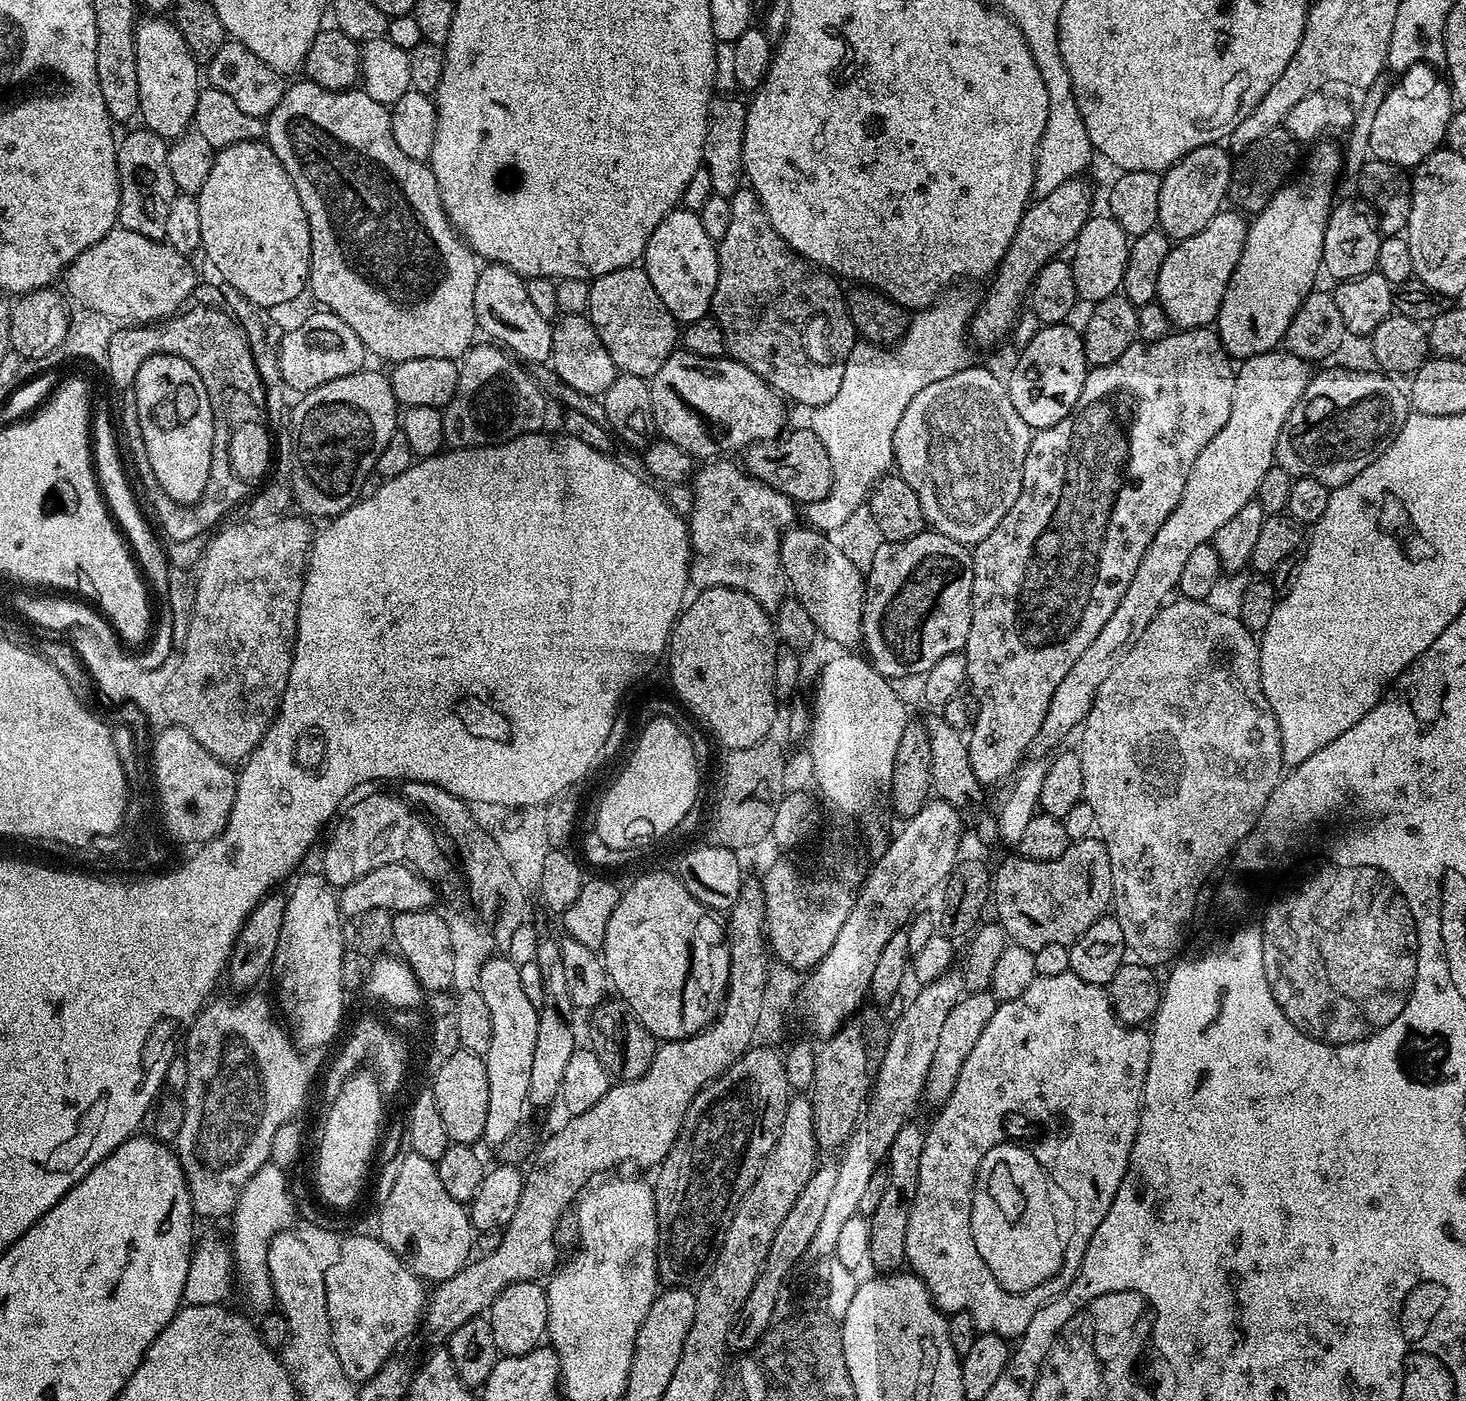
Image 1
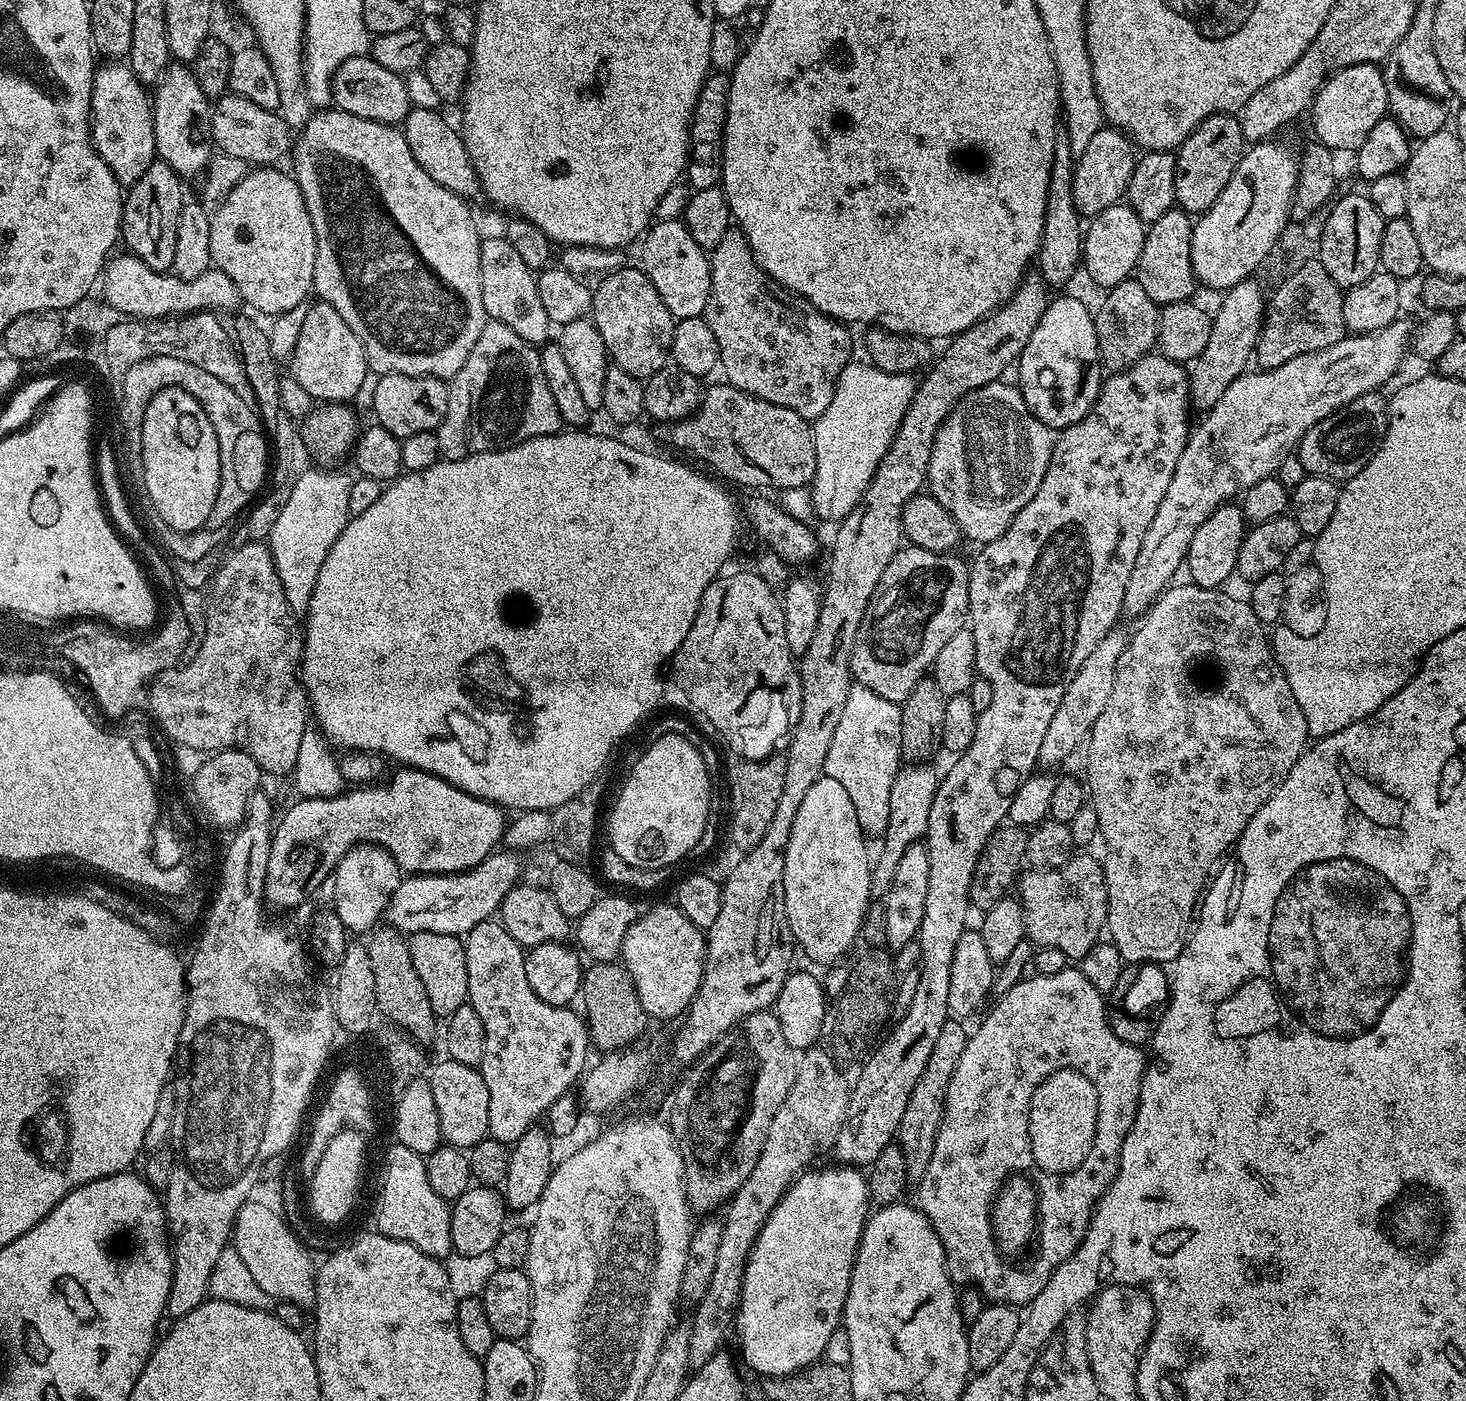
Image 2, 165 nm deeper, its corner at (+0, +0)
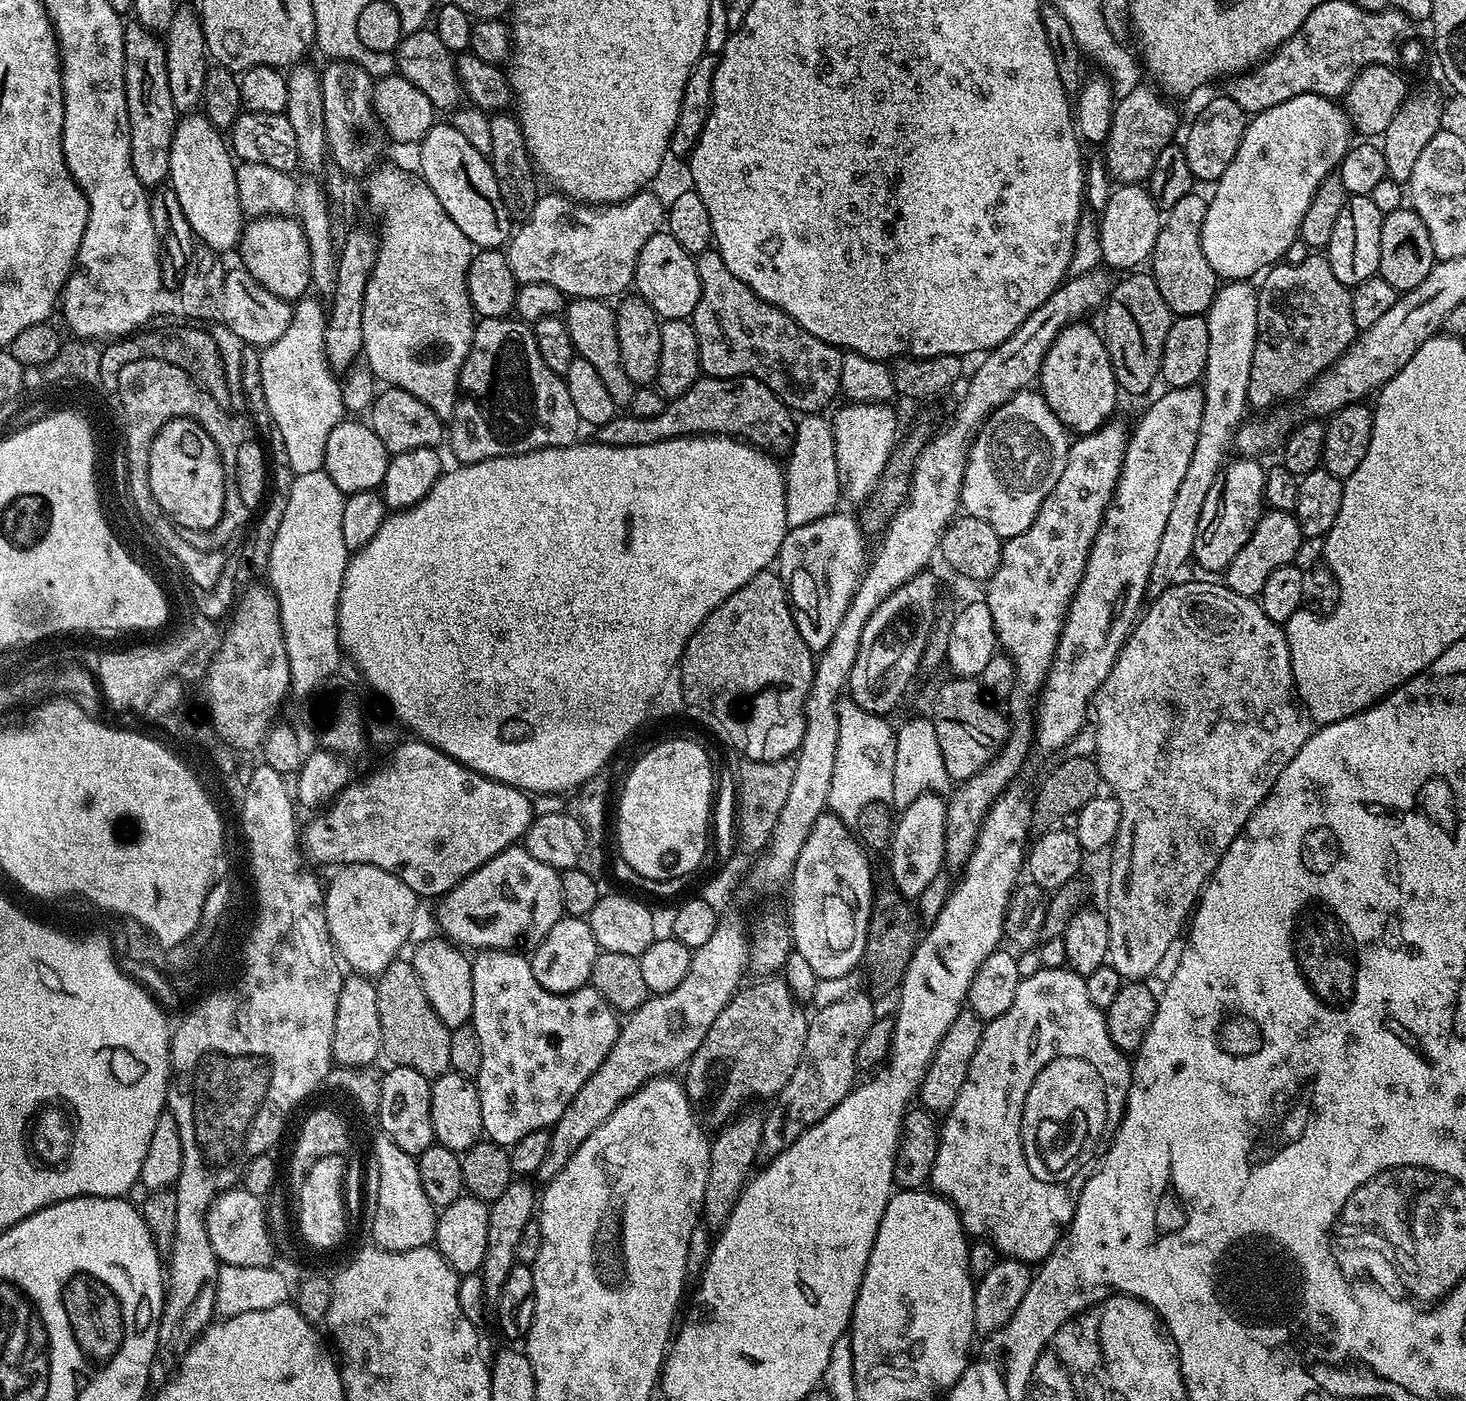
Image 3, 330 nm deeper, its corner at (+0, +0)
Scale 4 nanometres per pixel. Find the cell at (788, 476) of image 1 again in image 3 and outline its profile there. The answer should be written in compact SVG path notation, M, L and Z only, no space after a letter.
M701 375L699 380L690 386L680 396L673 396L667 401L662 414L654 414L654 418L638 418L631 414L617 414L610 422L599 425L595 429L595 443L606 446L650 446L650 442L662 442L675 436L730 436L752 444L756 448L763 448L769 454L787 453L795 438L797 421L790 409L781 402L758 378L753 376L731 376L718 378L717 376Z

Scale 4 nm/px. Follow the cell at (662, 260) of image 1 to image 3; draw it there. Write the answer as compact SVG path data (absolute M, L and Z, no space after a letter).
M666 230L656 232L642 246L636 263L635 291L656 311L661 321L688 320L698 306L700 283L693 253L682 250Z

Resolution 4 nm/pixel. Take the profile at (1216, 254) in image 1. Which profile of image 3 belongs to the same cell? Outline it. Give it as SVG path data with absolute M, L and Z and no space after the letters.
M1298 94L1298 98L1290 98L1286 102L1278 102L1278 106L1270 106L1270 110L1257 112L1249 119L1248 128L1242 134L1242 146L1238 146L1238 154L1234 154L1234 162L1230 162L1230 166L1226 166L1226 174L1222 174L1220 179L1215 181L1213 188L1216 189L1213 190L1212 196L1210 195L1208 200L1206 222L1202 222L1202 250L1206 254L1206 262L1210 262L1210 266L1215 270L1217 277L1221 281L1247 281L1249 278L1252 278L1248 276L1254 275L1255 272L1257 274L1263 273L1265 270L1273 267L1281 258L1287 257L1288 251L1297 243L1300 227L1302 226L1302 218L1306 218L1306 209L1310 206L1318 186L1326 177L1333 175L1339 169L1353 140L1354 129L1351 120L1348 118L1347 111L1330 96Z

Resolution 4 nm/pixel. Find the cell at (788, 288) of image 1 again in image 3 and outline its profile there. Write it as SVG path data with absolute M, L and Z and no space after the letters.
M715 247L699 253L695 261L700 297L690 323L698 340L701 373L718 378L753 376L770 386L793 413L823 413L823 408L841 391L841 349L814 338L794 318L758 298L746 282L726 270L726 262L722 262Z

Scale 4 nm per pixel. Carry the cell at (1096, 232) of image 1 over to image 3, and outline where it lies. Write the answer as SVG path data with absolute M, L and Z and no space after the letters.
M1143 183L1138 184L1120 184L1108 196L1108 205L1104 208L1104 213L1100 216L1100 256L1109 264L1107 267L1128 268L1124 270L1136 270L1141 267L1140 264L1151 257L1154 250L1154 242L1158 238L1158 230L1162 223L1161 209L1156 207L1152 200L1152 195Z

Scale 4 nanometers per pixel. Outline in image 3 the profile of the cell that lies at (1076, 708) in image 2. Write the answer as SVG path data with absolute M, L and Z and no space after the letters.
M1234 280L1217 287L1216 297L1207 310L1210 330L1210 354L1206 358L1206 370L1202 381L1204 405L1202 426L1198 426L1198 442L1194 442L1194 458L1186 466L1186 475L1178 482L1170 514L1166 517L1166 530L1158 542L1158 554L1154 554L1154 566L1148 579L1148 596L1161 596L1177 579L1180 567L1192 560L1194 538L1198 534L1198 518L1202 518L1202 505L1206 494L1214 486L1220 469L1226 463L1224 454L1233 447L1236 431L1245 421L1244 411L1249 411L1248 387L1250 386L1250 362L1254 358L1254 342L1258 334L1257 289L1251 283Z

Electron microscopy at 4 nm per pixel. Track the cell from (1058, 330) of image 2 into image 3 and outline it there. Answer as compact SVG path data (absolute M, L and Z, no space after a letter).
M1088 322L1063 328L1058 338L1054 338L1040 367L1038 391L1069 433L1093 432L1109 423L1116 408L1118 385L1103 335L1097 329L1095 332Z

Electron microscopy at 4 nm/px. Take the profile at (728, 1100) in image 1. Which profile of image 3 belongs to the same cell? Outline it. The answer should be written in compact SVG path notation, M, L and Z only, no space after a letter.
M769 974L752 984L741 987L732 1001L724 1007L722 1014L714 1018L714 1026L706 1030L706 1038L702 1038L702 1046L692 1055L682 1076L684 1093L692 1103L693 1109L704 1111L705 1121L713 1120L716 1126L723 1125L733 1119L745 1107L751 1096L769 1096L775 1098L790 1082L794 1070L800 1061L802 1050L806 1046L806 1030L809 1017L804 1016L801 1001L791 992L783 975Z

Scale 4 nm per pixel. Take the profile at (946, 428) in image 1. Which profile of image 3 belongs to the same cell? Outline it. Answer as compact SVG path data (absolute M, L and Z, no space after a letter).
M1036 390L1014 393L1002 406L995 408L980 425L972 443L968 445L968 461L964 470L964 484L960 487L960 508L967 515L982 518L986 526L994 526L1001 538L1017 536L1034 522L1042 502L1054 490L1062 470L1066 470L1066 458L1070 433L1050 410L1043 396Z

